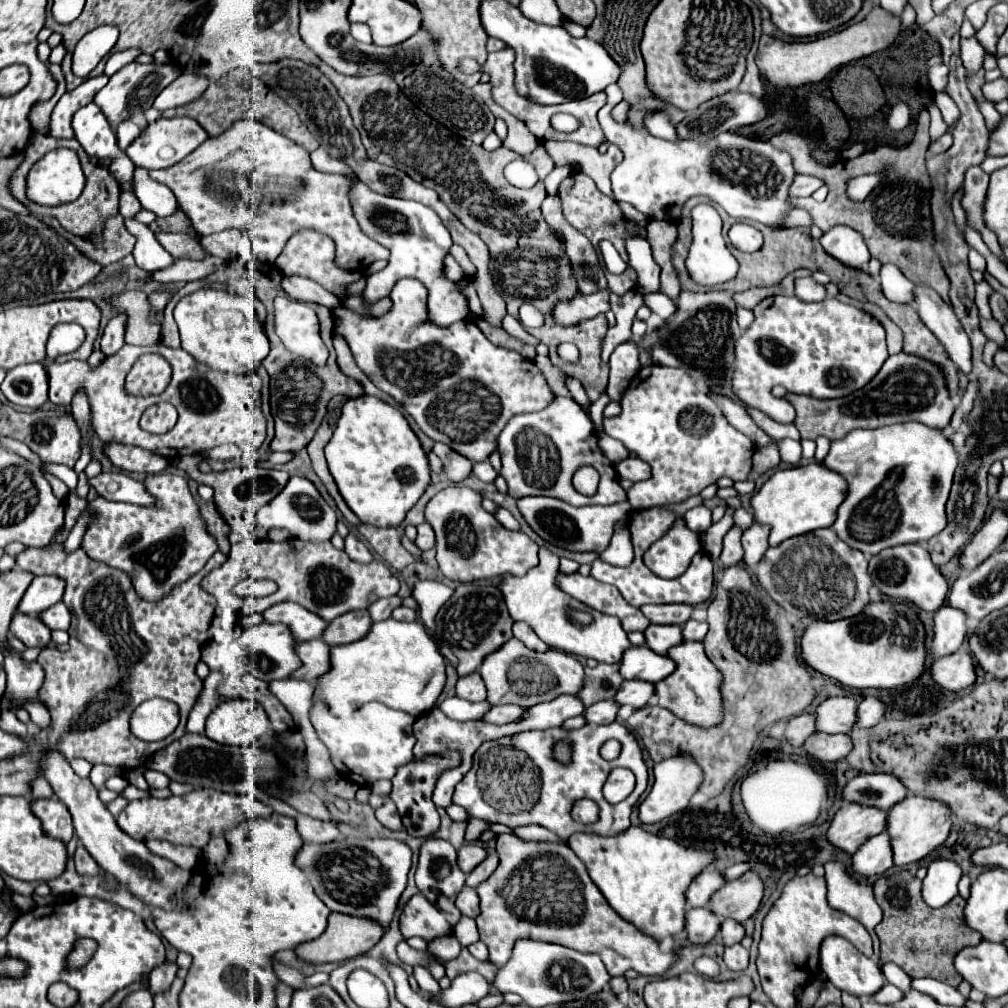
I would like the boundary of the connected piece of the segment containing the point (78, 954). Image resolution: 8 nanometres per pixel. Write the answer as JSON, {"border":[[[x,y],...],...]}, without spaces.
{"border":[[[77,939],[71,953],[67,955],[67,965],[71,969],[83,967],[95,953],[95,941],[93,939]]]}

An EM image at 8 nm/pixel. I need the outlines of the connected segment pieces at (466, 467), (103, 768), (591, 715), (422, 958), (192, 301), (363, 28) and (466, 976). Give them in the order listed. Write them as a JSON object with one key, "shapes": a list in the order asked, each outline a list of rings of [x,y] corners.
{"shapes":[[[[435,443],[433,453],[441,459],[441,463],[443,463],[443,475],[445,475],[447,481],[457,483],[457,481],[465,479],[471,473],[473,463],[469,459],[465,459],[463,455],[457,455],[451,447],[445,447],[443,443]]],[[[93,765],[93,769],[89,773],[89,779],[95,783],[95,787],[103,787],[105,779],[111,777],[111,775],[117,775],[121,773],[117,767],[111,767],[111,765]]],[[[601,701],[601,703],[595,703],[591,707],[585,709],[583,717],[587,723],[597,723],[597,725],[607,725],[607,723],[613,723],[615,717],[617,717],[617,711],[619,711],[619,705],[613,703],[613,701]]],[[[401,941],[401,943],[397,945],[397,955],[399,955],[399,959],[401,959],[403,963],[407,963],[407,965],[411,965],[411,967],[415,967],[415,965],[427,967],[429,957],[431,957],[433,953],[429,953],[429,951],[417,953],[415,949],[411,949],[411,947],[407,945],[407,941]]],[[[199,289],[177,303],[181,349],[195,361],[223,373],[251,373],[269,353],[269,341],[257,321],[255,307],[239,293]]],[[[353,23],[350,26],[351,35],[359,42],[365,44],[372,43],[372,36],[370,29],[367,25],[363,23]]],[[[463,973],[463,975],[455,977],[451,981],[451,985],[447,989],[441,989],[437,995],[425,993],[417,985],[413,975],[409,976],[408,981],[415,993],[421,993],[421,995],[429,997],[431,1001],[445,1005],[445,1007],[461,1007],[461,1005],[467,1005],[467,1003],[477,1003],[481,997],[485,997],[489,993],[489,983],[479,973]]]]}

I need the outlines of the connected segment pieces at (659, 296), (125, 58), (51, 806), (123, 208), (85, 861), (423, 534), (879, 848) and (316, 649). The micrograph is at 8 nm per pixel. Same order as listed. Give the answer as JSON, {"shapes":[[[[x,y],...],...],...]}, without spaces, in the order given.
{"shapes":[[[[647,293],[643,295],[643,299],[645,299],[645,305],[663,319],[669,319],[675,313],[675,301],[663,293]]],[[[127,49],[127,51],[123,51],[123,53],[113,53],[113,55],[109,57],[107,65],[105,65],[105,75],[111,77],[111,75],[117,73],[121,67],[125,67],[127,63],[131,63],[139,53],[141,53],[141,51],[137,51],[137,49]]],[[[39,799],[33,801],[31,811],[41,819],[41,827],[47,837],[69,843],[73,839],[73,825],[67,807],[57,799]]],[[[125,193],[119,201],[119,213],[125,217],[125,213],[137,213],[141,207],[141,203],[137,201],[137,197],[133,193]]],[[[77,843],[77,851],[75,851],[73,861],[75,861],[75,871],[79,875],[99,875],[101,873],[95,859],[85,851],[85,847],[81,847],[81,843]]],[[[421,523],[421,525],[417,525],[417,531],[419,531],[419,535],[417,535],[417,539],[415,539],[415,545],[419,547],[419,549],[433,549],[435,547],[435,533],[433,533],[433,527],[429,525],[429,523]]],[[[879,833],[873,839],[867,839],[851,857],[853,873],[867,879],[875,877],[877,873],[881,875],[891,867],[893,867],[893,861],[889,851],[889,837],[885,833]]],[[[321,639],[299,643],[297,655],[301,659],[301,667],[291,673],[293,679],[315,683],[315,679],[329,669],[329,645],[321,643]]]]}

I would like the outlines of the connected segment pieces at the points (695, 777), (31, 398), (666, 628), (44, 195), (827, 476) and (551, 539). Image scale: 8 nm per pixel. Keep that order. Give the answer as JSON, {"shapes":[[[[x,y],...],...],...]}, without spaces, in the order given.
{"shapes":[[[[683,755],[677,759],[673,757],[673,759],[661,761],[659,765],[655,765],[655,783],[649,791],[649,797],[645,797],[643,803],[639,805],[641,823],[659,823],[671,817],[673,813],[685,809],[693,793],[699,789],[699,785],[701,785],[701,769],[689,757]]],[[[29,363],[7,371],[1,391],[13,405],[39,409],[47,401],[47,373],[39,363]]],[[[649,625],[645,631],[645,645],[657,655],[665,655],[665,651],[677,643],[681,643],[681,627],[671,625]]],[[[55,149],[43,155],[33,167],[29,169],[27,175],[26,194],[33,203],[37,205],[47,205],[47,207],[57,207],[69,201],[75,201],[85,185],[85,177],[77,159],[77,153],[71,149]]],[[[821,463],[791,467],[785,471],[775,471],[763,487],[751,495],[751,507],[755,523],[769,525],[769,547],[777,547],[781,541],[815,531],[819,527],[831,527],[837,517],[837,507],[847,495],[847,481],[823,467]]],[[[521,497],[517,499],[517,507],[529,527],[547,543],[567,549],[567,551],[595,551],[603,553],[611,541],[613,525],[621,519],[627,519],[633,507],[627,501],[619,501],[613,505],[589,505],[589,507],[571,507],[565,501],[553,497]]]]}

